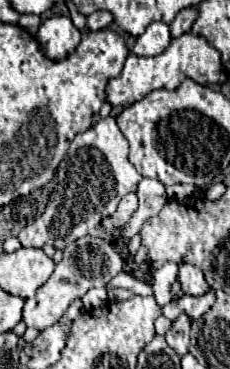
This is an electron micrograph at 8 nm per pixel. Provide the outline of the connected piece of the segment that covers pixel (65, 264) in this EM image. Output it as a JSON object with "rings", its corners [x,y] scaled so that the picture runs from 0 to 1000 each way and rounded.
{"rings":[[[374,637],[374,642],[304,659],[278,675],[278,696],[243,718],[226,751],[157,789],[148,810],[113,810],[104,848],[96,848],[113,881],[139,881],[157,892],[200,892],[200,886],[235,881],[287,848],[287,832],[304,832],[304,821],[322,810],[365,805],[365,794],[400,778],[461,778],[461,767],[487,751],[504,751],[530,734],[530,724],[539,724],[539,707],[504,686],[504,675],[478,653]]]}

